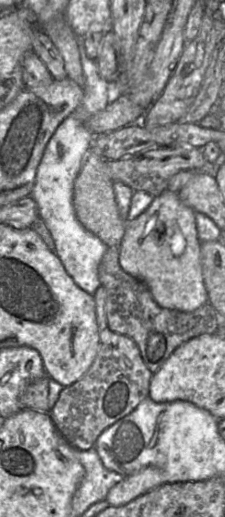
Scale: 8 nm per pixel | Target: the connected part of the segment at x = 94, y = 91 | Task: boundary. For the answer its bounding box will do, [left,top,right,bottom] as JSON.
[31,38,114,295]

